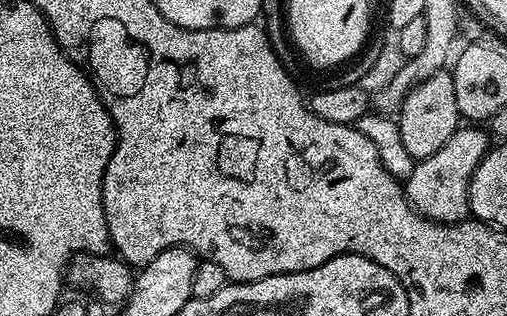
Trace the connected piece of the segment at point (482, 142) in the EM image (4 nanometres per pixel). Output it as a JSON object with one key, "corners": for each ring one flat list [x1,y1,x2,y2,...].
{"corners":[[457,128,456,133,446,139,439,151,434,151,434,155,413,164,412,173,406,178,408,201,417,213,429,221,453,225,455,221,463,221,469,216,468,184,472,182,474,171,490,148,489,134,485,130,484,134,480,129,483,128]]}

